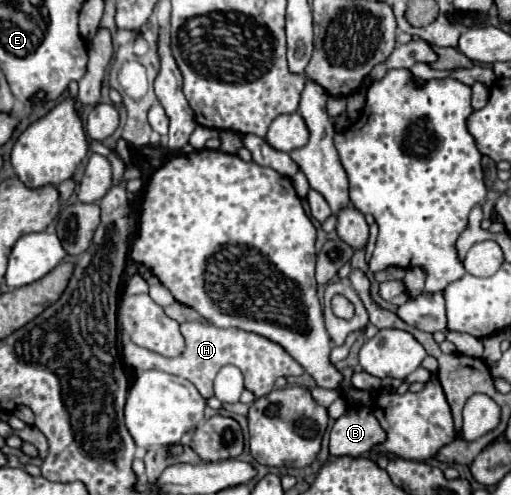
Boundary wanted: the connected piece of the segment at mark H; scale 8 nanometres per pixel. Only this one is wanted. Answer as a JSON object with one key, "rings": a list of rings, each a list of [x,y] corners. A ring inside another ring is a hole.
{"rings":[[[183,322],[181,334],[185,339],[186,347],[183,354],[179,354],[177,358],[165,358],[165,356],[155,354],[147,348],[135,346],[133,342],[127,342],[123,346],[123,358],[129,366],[139,368],[139,370],[151,370],[153,368],[153,370],[163,370],[163,372],[187,378],[195,384],[195,388],[205,399],[213,396],[213,378],[219,372],[219,368],[223,368],[225,364],[233,364],[243,372],[245,390],[253,392],[255,398],[269,394],[279,376],[287,378],[287,376],[303,374],[303,368],[279,344],[267,340],[265,336],[253,334],[253,332],[245,332],[245,330],[239,330],[239,328],[217,328],[217,326],[209,323]]]}

